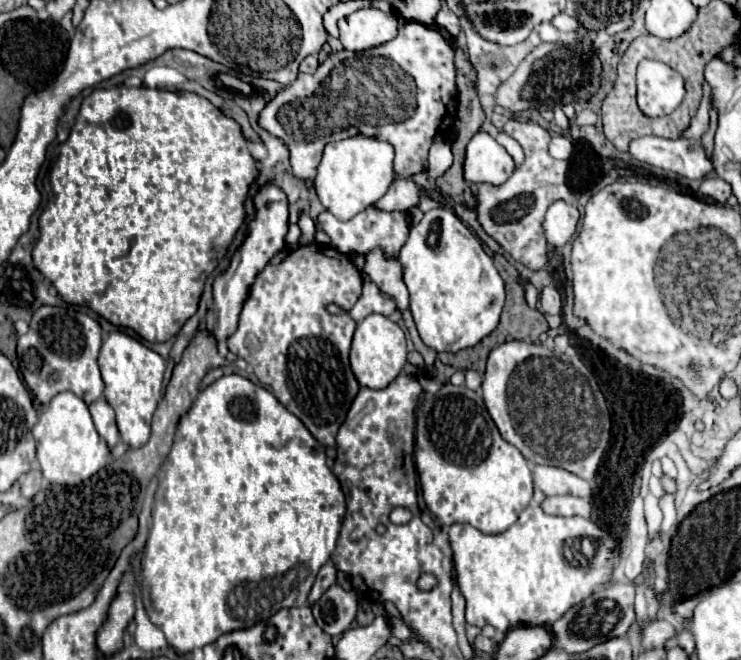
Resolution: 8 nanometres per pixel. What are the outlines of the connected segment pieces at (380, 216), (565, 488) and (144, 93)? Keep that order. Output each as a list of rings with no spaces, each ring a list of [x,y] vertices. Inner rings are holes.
[[[370,206],[366,208],[364,212],[360,212],[358,216],[342,222],[338,220],[332,212],[324,210],[320,216],[318,216],[318,226],[330,236],[332,240],[332,246],[336,250],[340,250],[342,254],[368,254],[372,250],[382,250],[384,258],[396,258],[400,248],[406,244],[408,240],[408,234],[410,234],[410,226],[408,226],[408,220],[406,220],[406,212],[384,212],[384,210],[378,210],[376,206]]]
[[[534,466],[532,478],[534,478],[534,486],[540,488],[546,496],[572,494],[580,498],[592,498],[594,492],[586,480],[556,466]]]
[[[108,88],[94,90],[88,98],[84,98],[76,124],[64,144],[56,148],[56,162],[50,170],[50,178],[46,182],[46,190],[50,196],[50,204],[40,216],[40,238],[34,246],[32,258],[36,268],[56,286],[58,294],[68,304],[84,304],[92,308],[96,314],[112,322],[114,326],[132,328],[146,342],[168,342],[174,338],[182,324],[196,314],[198,302],[204,290],[206,278],[216,270],[218,262],[226,256],[236,232],[246,220],[246,198],[248,190],[258,176],[256,160],[248,150],[248,140],[242,134],[240,124],[226,116],[220,108],[216,108],[210,100],[194,94],[194,92],[170,92],[158,88]]]

